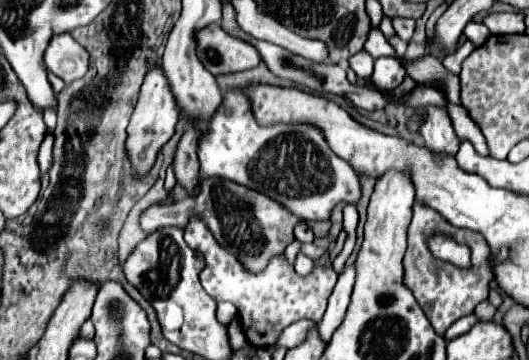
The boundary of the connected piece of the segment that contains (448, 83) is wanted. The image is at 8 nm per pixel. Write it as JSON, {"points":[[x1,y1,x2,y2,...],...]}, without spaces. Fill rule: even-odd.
{"points":[[426,54,413,61,405,61,405,63,403,58,399,60,405,66,407,75,416,83,435,83,441,85,447,91,449,103,461,105,461,99,459,99,459,93,461,93,459,77,449,73,440,60]]}

